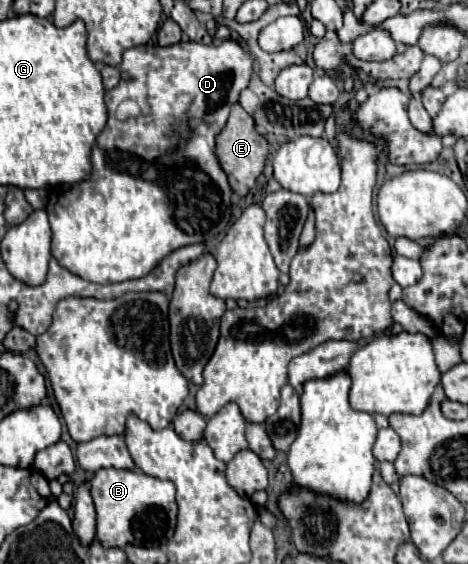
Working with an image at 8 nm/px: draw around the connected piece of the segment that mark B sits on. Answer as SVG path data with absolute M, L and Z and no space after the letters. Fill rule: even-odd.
M102 468L98 472L94 472L94 476L90 478L90 492L92 492L92 498L94 498L94 506L96 506L96 538L98 542L104 546L104 548L126 548L128 544L132 546L148 546L148 548L158 548L158 546L164 546L172 534L174 534L174 528L176 528L176 500L174 500L174 484L168 482L168 480L158 480L158 478L152 478L148 474L144 474L142 470L118 470L118 468Z

